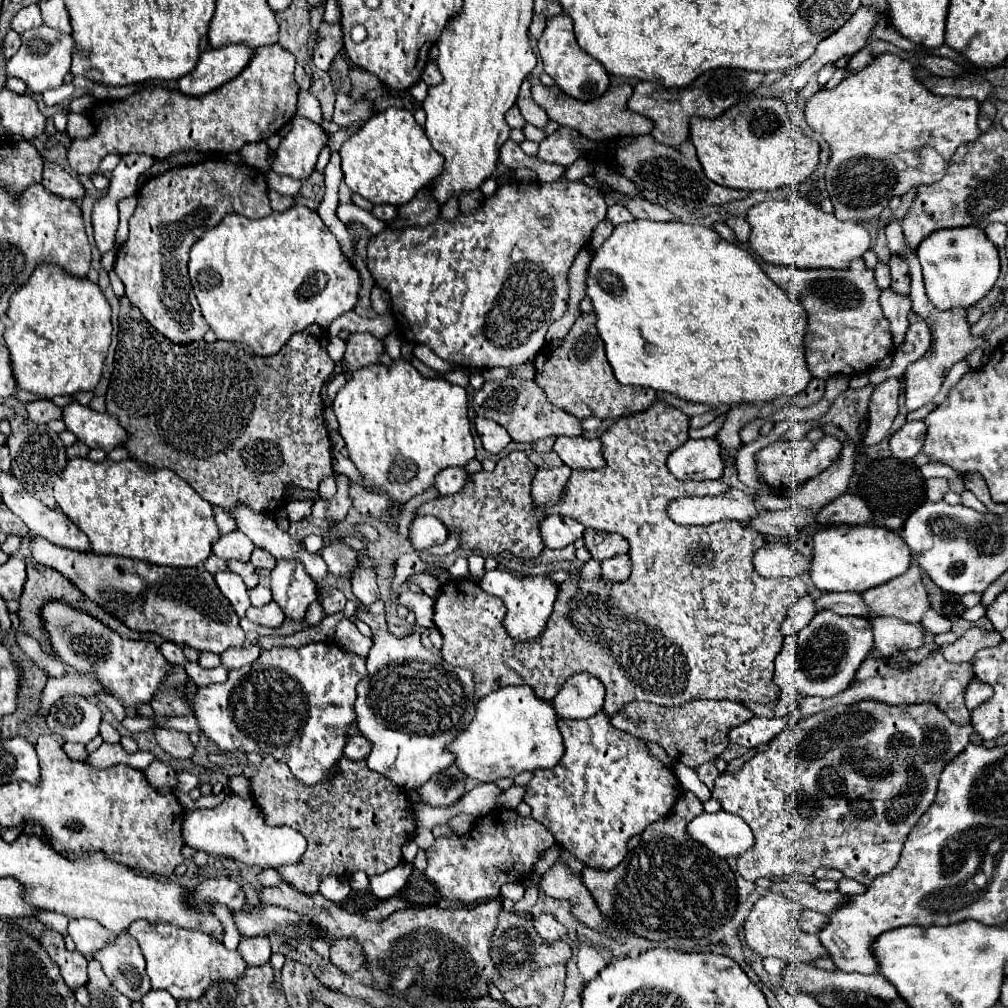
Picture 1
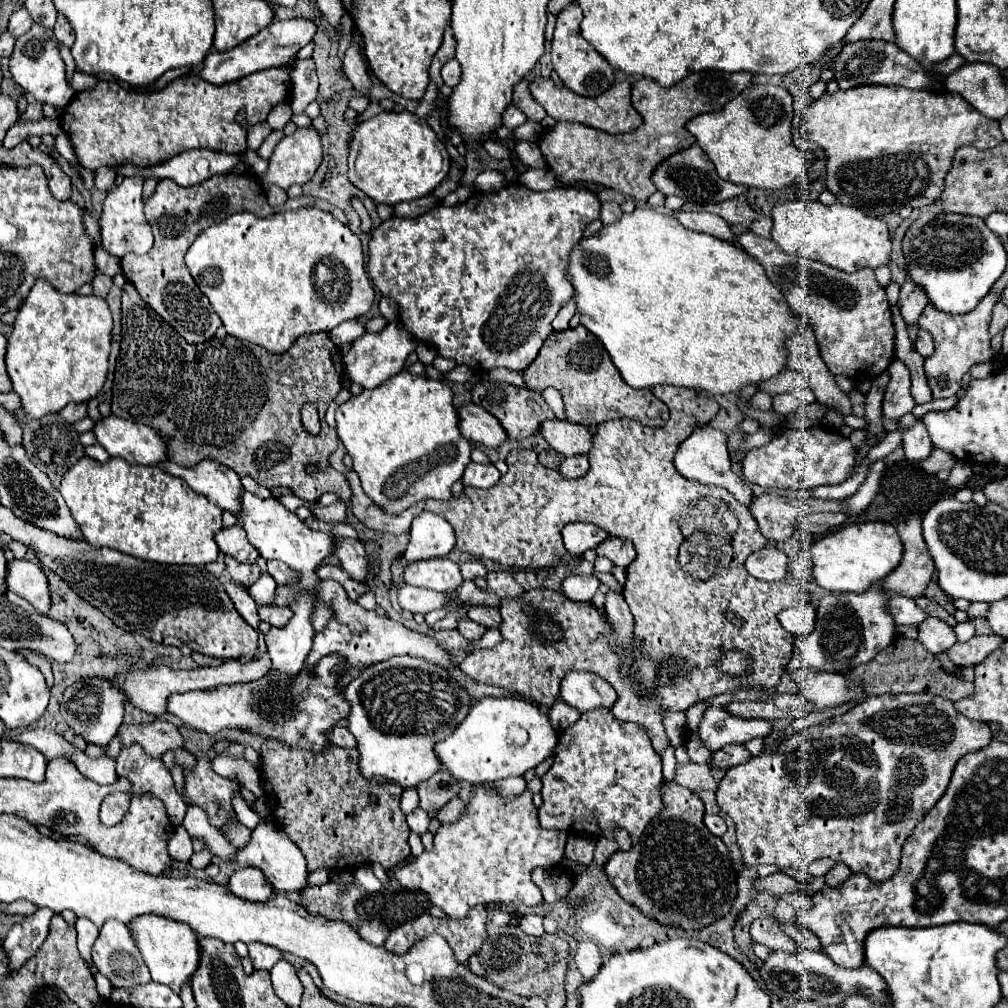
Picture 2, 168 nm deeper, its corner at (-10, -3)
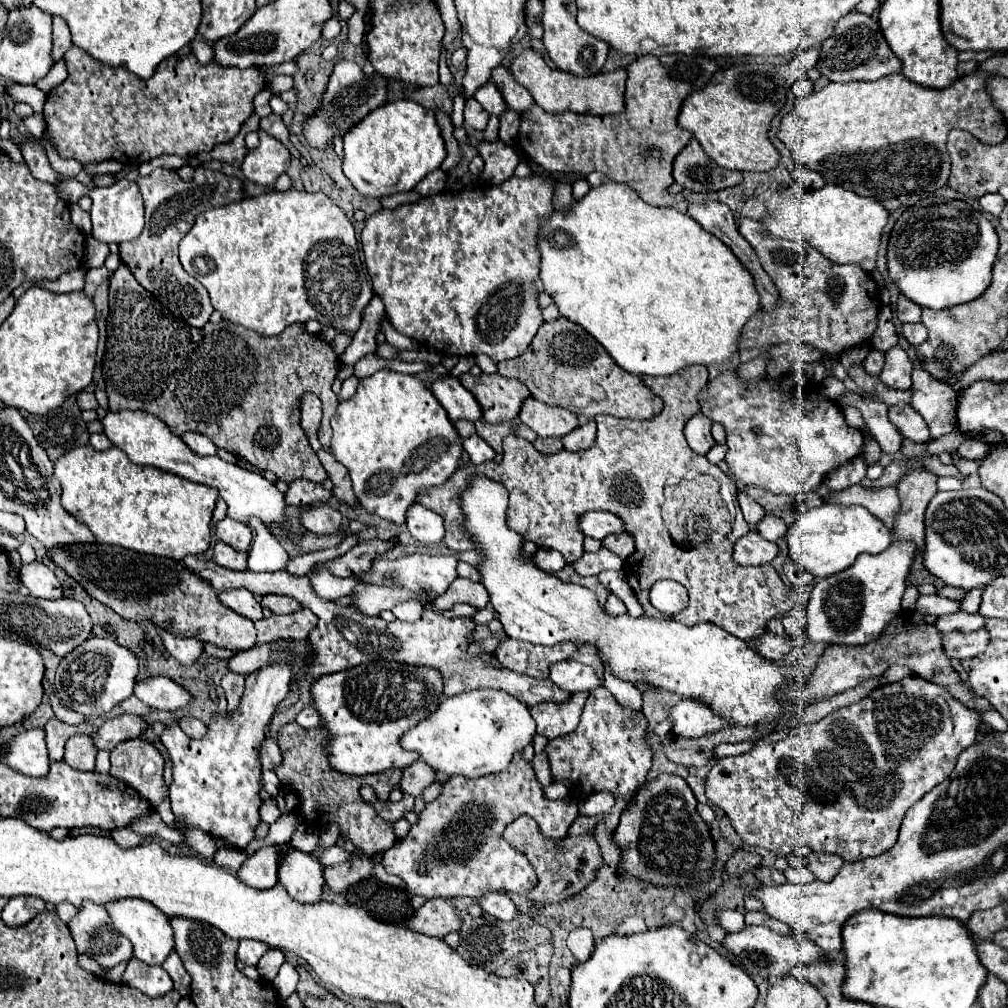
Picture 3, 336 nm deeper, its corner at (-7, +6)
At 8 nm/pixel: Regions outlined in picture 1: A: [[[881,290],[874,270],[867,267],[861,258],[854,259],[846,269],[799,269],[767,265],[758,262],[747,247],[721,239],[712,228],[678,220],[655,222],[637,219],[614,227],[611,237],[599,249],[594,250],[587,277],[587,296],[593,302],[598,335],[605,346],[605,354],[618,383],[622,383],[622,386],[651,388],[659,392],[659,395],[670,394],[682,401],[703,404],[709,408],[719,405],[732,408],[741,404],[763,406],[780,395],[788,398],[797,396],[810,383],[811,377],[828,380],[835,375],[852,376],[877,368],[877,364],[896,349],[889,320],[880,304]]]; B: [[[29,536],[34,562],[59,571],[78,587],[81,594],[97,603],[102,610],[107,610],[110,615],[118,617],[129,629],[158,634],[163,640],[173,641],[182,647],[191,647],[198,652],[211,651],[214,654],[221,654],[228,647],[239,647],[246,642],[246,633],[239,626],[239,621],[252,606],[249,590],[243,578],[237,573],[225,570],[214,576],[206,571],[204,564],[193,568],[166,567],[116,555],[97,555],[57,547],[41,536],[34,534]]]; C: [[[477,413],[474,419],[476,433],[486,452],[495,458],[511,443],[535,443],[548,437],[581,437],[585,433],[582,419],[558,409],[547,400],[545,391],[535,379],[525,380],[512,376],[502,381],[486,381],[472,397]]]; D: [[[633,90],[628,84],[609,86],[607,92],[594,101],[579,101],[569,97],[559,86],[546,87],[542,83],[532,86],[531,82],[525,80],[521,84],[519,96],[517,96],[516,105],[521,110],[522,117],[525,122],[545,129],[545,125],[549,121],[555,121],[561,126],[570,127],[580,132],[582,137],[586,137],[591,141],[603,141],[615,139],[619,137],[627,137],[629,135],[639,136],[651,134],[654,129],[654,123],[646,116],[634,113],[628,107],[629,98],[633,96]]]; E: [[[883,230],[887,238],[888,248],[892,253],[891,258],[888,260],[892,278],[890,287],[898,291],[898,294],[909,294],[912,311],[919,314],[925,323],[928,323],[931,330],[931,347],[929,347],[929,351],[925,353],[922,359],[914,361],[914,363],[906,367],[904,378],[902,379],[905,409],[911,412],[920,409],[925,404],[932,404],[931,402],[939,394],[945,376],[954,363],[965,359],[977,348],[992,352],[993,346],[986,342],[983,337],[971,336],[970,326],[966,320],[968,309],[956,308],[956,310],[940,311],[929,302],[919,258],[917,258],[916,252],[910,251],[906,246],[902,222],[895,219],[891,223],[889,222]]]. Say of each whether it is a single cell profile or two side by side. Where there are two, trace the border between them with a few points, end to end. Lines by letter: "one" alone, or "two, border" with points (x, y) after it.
A: two, border (760, 262), (762, 270), (804, 309), (807, 326), (803, 344), (811, 376)
B: two, border (214, 576), (217, 588), (239, 618)
C: two, border (477, 416), (490, 418), (499, 424), (509, 434), (511, 439)
D: two, border (531, 85), (530, 92), (532, 98), (544, 109), (550, 120)
E: two, border (892, 254), (900, 254), (908, 264), (908, 293)

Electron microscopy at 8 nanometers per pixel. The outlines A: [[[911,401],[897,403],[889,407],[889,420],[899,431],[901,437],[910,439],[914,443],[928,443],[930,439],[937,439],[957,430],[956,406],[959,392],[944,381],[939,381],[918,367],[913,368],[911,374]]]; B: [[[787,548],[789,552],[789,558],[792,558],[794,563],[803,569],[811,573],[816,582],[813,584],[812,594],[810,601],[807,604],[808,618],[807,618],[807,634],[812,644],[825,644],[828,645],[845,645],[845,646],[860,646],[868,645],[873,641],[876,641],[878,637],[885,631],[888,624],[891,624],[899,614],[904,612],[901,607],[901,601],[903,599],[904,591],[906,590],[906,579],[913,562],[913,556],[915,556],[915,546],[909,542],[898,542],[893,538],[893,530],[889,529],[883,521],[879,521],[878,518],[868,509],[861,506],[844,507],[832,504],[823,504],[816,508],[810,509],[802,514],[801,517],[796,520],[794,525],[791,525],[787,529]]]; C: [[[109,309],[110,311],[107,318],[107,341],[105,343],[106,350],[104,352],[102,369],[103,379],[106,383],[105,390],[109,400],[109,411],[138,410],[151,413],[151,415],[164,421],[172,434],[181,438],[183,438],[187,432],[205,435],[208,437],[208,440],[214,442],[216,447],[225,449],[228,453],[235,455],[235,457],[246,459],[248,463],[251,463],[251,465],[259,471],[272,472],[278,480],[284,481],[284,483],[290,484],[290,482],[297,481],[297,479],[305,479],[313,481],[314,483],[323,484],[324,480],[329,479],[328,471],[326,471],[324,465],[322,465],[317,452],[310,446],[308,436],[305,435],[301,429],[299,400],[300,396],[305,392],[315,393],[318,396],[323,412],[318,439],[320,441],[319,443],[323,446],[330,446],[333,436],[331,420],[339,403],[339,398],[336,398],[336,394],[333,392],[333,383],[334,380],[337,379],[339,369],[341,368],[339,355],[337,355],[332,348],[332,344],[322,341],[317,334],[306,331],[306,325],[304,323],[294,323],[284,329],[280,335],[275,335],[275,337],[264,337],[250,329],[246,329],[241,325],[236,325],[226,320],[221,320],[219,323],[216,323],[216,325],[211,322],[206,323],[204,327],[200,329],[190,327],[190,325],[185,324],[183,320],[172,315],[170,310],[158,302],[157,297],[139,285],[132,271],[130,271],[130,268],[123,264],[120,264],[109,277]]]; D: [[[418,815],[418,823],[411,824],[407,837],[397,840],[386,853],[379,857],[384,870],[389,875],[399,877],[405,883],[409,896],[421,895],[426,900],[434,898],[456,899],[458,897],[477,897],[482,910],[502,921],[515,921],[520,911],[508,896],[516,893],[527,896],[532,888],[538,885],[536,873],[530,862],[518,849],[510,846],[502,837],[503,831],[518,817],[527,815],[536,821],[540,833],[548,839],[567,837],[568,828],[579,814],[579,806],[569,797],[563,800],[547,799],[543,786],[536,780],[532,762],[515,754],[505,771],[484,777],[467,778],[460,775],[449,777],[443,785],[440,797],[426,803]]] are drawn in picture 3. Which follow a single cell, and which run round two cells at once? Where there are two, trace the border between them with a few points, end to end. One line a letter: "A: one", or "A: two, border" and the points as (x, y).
A: two, border (909, 402), (927, 424), (931, 438)
B: two, border (894, 539), (881, 552), (864, 552), (850, 567), (816, 579)
C: one
D: two, border (507, 894), (502, 891), (488, 891), (479, 898)

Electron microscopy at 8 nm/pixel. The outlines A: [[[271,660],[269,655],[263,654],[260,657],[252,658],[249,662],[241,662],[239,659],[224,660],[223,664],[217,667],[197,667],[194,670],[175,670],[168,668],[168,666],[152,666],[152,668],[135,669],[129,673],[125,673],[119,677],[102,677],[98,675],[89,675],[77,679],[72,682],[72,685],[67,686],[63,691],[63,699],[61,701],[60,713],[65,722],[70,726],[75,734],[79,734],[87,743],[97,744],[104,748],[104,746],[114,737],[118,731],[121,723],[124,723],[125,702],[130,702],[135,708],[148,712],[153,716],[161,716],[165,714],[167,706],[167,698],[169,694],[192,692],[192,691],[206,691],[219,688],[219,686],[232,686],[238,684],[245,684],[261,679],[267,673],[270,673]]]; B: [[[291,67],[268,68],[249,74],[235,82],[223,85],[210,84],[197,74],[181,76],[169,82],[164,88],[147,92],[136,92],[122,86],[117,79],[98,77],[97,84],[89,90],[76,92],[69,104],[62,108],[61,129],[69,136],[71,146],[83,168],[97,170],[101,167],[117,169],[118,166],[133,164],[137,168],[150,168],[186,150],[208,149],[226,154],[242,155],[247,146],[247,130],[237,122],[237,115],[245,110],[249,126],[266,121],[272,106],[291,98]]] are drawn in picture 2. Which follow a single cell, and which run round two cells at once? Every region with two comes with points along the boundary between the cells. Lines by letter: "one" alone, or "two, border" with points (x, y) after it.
A: two, border (111, 678), (111, 681), (122, 691), (128, 700)
B: one

